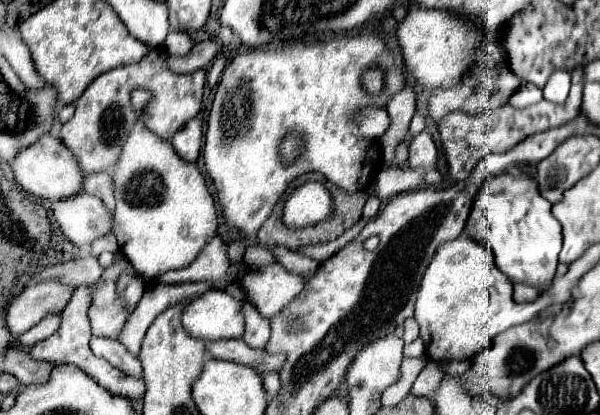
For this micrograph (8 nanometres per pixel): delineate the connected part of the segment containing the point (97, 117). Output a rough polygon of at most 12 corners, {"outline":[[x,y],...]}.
{"outline":[[164,49],[96,77],[60,137],[82,173],[108,171],[142,113],[170,141],[202,107],[206,71],[176,75]]}

